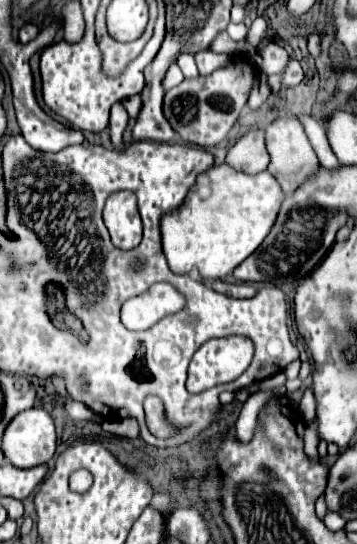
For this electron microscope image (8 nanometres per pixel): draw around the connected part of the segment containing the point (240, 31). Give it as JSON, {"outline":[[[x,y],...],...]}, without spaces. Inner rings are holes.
{"outline":[[[230,23],[226,31],[233,40],[241,41],[245,40],[248,33],[248,28],[243,23]]]}

